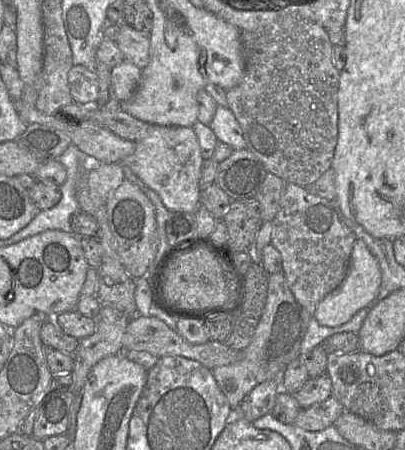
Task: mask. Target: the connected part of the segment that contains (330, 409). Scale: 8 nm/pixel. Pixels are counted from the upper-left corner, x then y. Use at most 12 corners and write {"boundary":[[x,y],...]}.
{"boundary":[[333,396],[301,409],[294,424],[320,431],[345,411]]}

